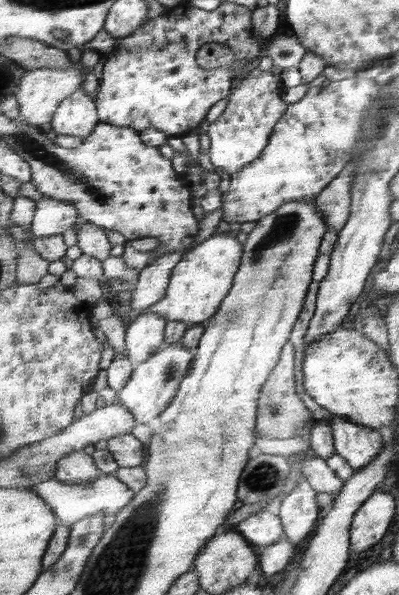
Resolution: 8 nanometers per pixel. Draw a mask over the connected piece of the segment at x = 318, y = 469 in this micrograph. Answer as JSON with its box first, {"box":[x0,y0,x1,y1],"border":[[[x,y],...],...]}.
{"box":[302,456,346,503],"border":[[[319,456],[302,458],[304,462],[304,476],[311,481],[317,492],[328,492],[333,495],[333,503],[345,488],[346,480],[341,478],[328,460]]]}

